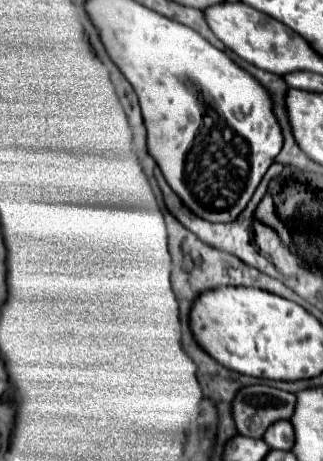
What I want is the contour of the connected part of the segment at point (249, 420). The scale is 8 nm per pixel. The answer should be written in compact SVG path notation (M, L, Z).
M250 385L234 399L234 421L240 435L262 439L266 429L282 419L290 419L296 409L296 395L268 385Z

